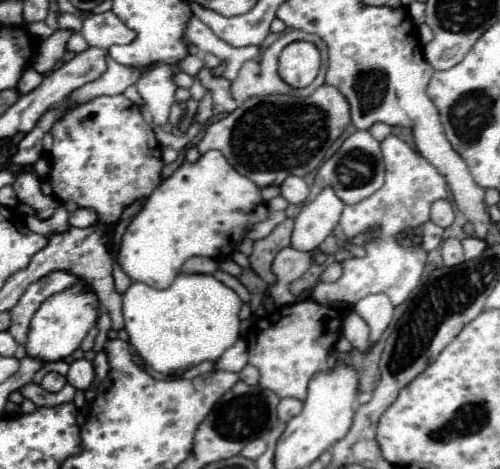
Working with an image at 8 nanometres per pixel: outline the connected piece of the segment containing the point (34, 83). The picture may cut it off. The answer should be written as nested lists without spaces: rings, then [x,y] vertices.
[[[26,69],[26,71],[22,73],[22,79],[18,81],[18,87],[16,87],[16,89],[18,89],[18,93],[22,93],[22,95],[24,95],[24,93],[30,93],[32,89],[36,89],[36,87],[42,83],[42,79],[44,79],[44,77],[42,77],[40,73],[36,73],[34,69]]]

